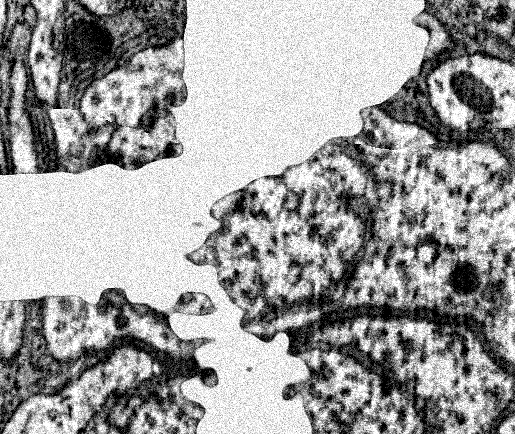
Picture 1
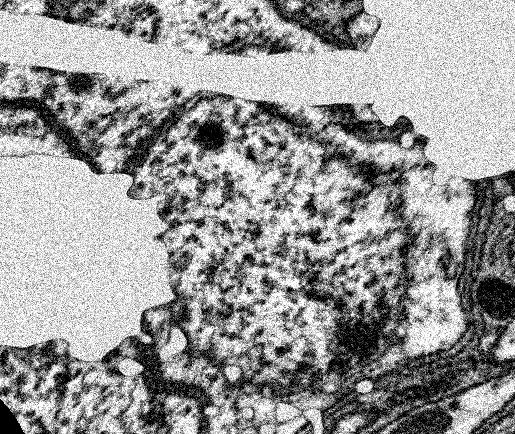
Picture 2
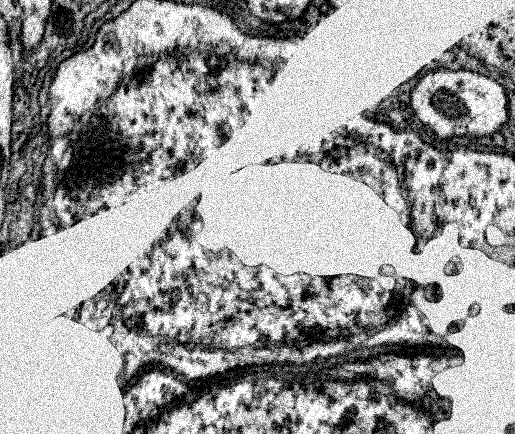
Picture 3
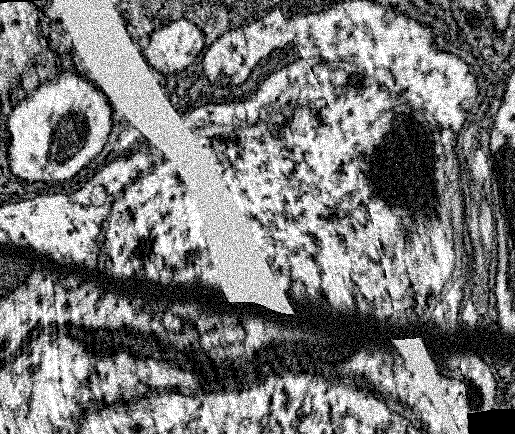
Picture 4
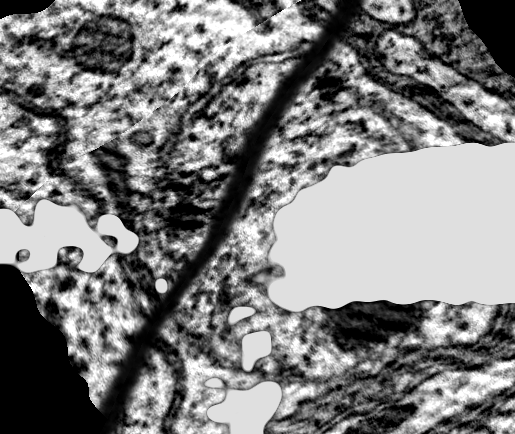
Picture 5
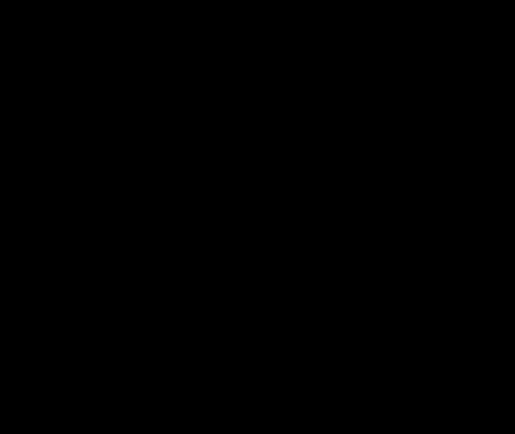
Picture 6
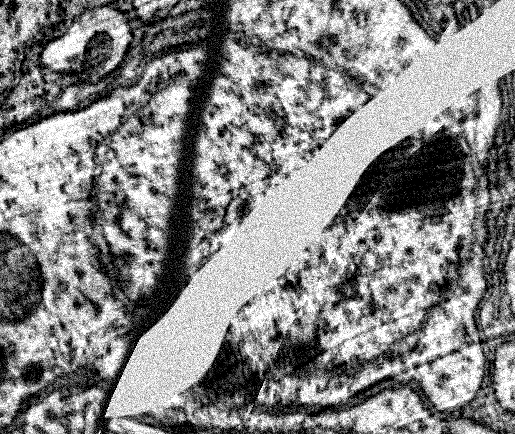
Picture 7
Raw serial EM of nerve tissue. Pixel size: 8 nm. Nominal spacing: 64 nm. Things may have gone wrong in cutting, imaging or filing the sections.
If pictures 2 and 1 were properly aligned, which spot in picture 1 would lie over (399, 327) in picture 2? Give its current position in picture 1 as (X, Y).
(84, 137)

